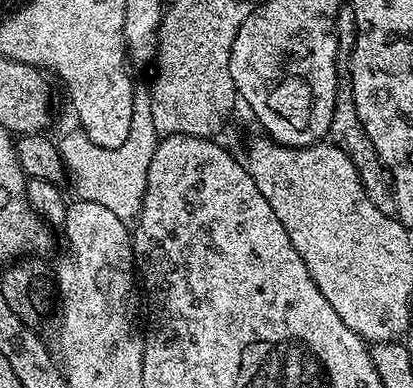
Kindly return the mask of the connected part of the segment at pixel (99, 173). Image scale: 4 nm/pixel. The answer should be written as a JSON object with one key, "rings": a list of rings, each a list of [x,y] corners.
{"rings":[[[139,81],[133,86],[130,132],[122,147],[103,149],[91,141],[80,127],[74,127],[61,139],[58,138],[57,144],[71,183],[73,179],[76,198],[98,202],[110,209],[115,217],[131,223],[141,211],[147,171],[160,140],[152,120],[150,86]]]}

